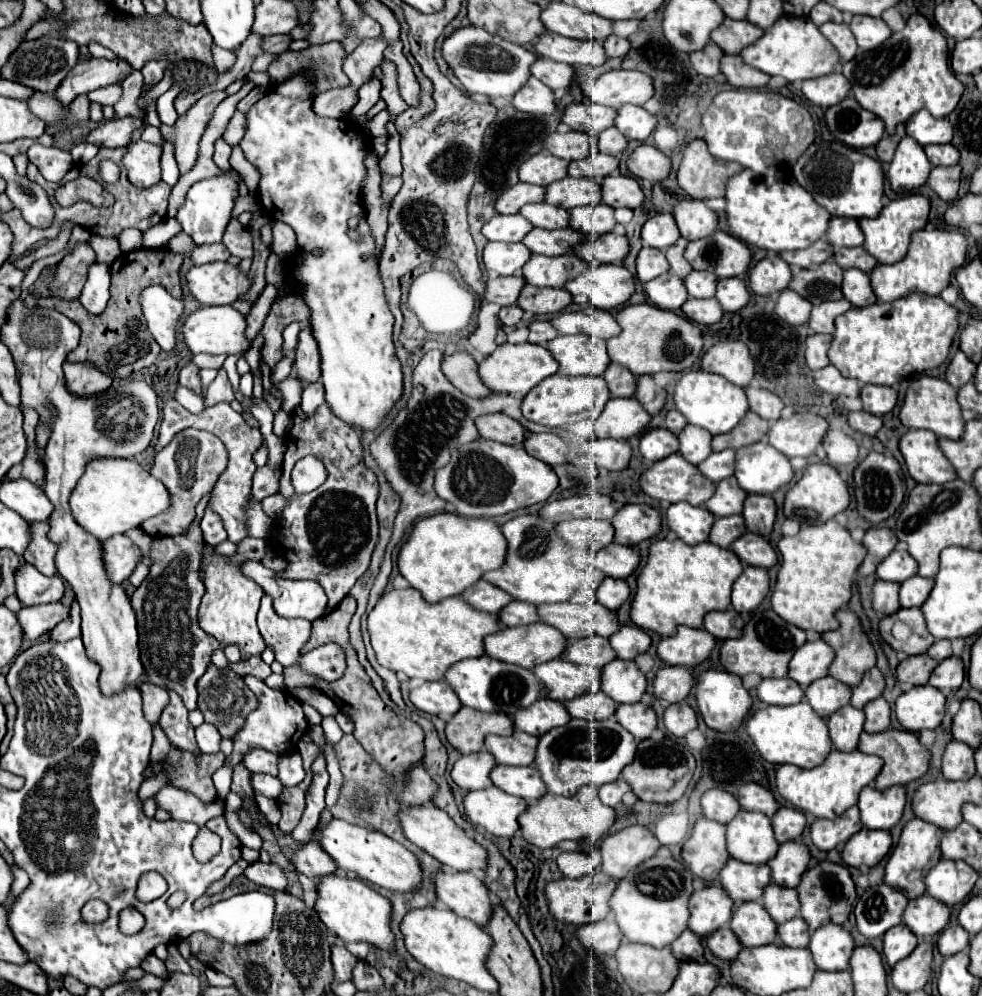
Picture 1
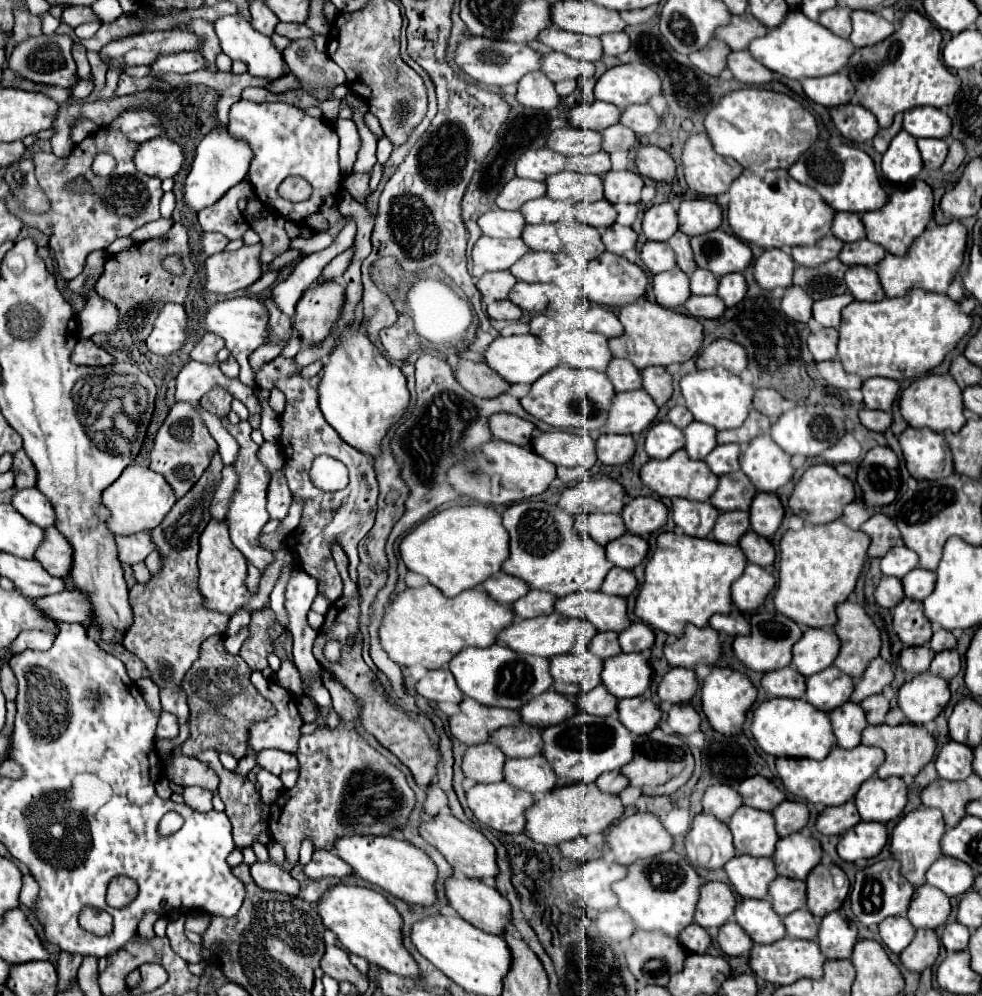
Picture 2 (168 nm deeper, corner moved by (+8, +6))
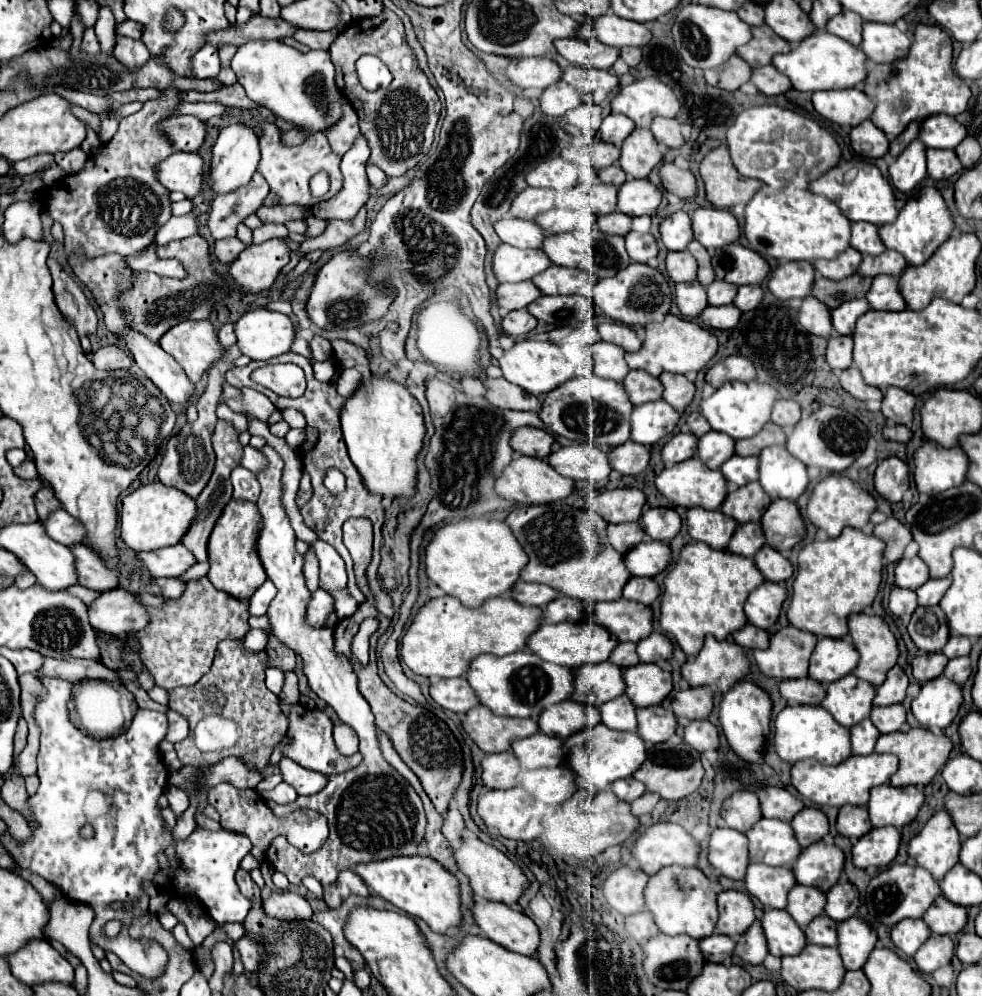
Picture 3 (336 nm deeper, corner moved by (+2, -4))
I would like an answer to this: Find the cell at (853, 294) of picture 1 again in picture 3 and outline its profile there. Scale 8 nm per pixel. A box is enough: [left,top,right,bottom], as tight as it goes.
[865,275,905,311]

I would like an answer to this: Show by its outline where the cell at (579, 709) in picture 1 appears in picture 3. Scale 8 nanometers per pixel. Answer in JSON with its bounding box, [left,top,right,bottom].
[599,695,637,731]

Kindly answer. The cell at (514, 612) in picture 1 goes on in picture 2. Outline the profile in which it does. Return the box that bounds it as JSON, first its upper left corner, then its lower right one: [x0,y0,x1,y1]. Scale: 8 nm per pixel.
[513,591,557,619]

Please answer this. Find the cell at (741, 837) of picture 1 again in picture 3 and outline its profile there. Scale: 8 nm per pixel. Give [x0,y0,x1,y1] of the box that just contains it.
[747,819,801,867]

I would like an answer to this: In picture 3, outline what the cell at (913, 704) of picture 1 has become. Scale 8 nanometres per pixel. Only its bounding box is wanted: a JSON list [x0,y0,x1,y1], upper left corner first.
[911,675,961,729]

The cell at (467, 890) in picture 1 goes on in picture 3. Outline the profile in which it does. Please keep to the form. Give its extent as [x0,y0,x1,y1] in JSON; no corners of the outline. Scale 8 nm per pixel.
[471,901,537,955]

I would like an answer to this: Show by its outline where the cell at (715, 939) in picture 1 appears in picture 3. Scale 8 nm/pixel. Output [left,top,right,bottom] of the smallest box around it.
[735,921,767,965]

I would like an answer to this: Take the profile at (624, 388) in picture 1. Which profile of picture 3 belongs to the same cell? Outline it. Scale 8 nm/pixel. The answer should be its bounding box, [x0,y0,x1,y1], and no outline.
[623,371,663,405]

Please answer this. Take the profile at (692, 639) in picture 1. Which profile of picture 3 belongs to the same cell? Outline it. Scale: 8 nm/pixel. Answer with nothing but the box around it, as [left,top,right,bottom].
[681,635,749,693]

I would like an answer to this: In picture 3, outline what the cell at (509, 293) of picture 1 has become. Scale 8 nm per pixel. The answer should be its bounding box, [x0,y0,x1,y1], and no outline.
[495,281,541,313]

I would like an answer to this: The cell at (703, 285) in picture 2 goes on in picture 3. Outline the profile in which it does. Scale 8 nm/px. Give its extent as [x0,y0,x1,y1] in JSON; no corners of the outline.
[705,279,737,305]

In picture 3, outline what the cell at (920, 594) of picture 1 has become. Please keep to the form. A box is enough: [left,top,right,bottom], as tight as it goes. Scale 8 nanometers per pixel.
[917,577,951,607]

